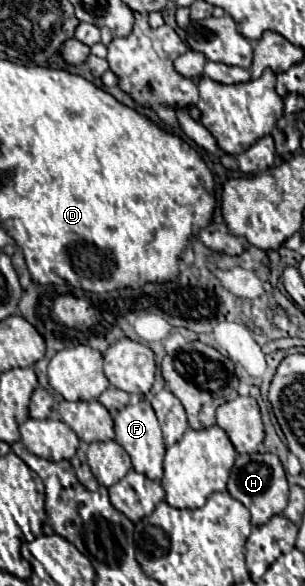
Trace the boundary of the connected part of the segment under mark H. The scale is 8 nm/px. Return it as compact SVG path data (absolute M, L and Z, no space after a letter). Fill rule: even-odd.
M255 452L255 454L239 456L233 470L231 470L227 490L235 500L239 500L251 512L253 526L265 524L271 516L281 514L287 506L287 496L289 496L287 478L285 478L285 470L281 466L281 460L271 452L265 452L265 454Z

